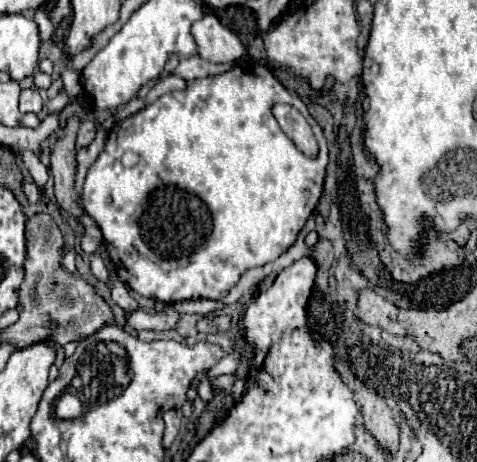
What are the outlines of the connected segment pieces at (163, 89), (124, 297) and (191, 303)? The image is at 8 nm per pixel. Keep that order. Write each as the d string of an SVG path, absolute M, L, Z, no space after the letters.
M167 76L167 78L163 78L163 80L149 92L147 104L149 104L149 100L151 100L151 102L157 100L161 94L167 94L167 92L171 92L171 90L181 90L181 88L185 88L185 82L183 82L181 78L177 78L177 76Z
M113 272L109 274L109 290L111 290L111 298L117 306L121 306L125 312L135 312L139 308L139 304L131 298L127 286L123 284L123 280L119 276L115 276Z
M187 300L187 302L181 302L181 304L175 304L175 308L183 314L209 314L209 312L215 312L219 308L223 308L221 302L211 302L211 300Z

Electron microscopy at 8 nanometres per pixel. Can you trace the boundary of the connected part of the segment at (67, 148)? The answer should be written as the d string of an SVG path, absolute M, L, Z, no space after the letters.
M69 116L67 124L63 126L63 136L53 142L51 150L51 174L55 180L55 198L57 204L71 212L75 218L79 218L81 210L75 202L75 190L73 190L73 180L75 180L75 136L79 128L79 118Z

